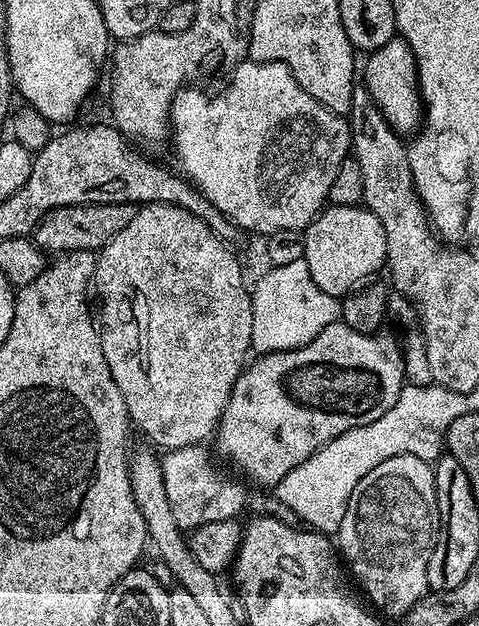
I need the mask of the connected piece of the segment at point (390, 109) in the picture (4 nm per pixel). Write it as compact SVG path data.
M395 37L377 51L368 52L363 86L371 93L373 103L398 133L413 133L423 122L421 89L417 85L417 62L404 39Z

